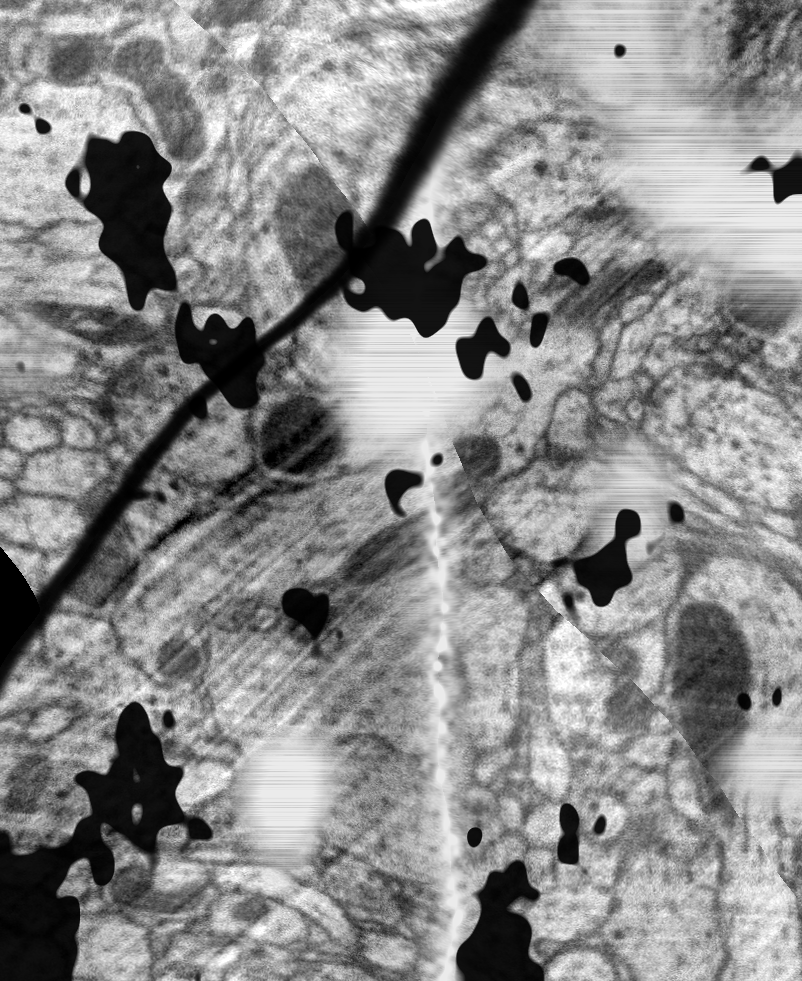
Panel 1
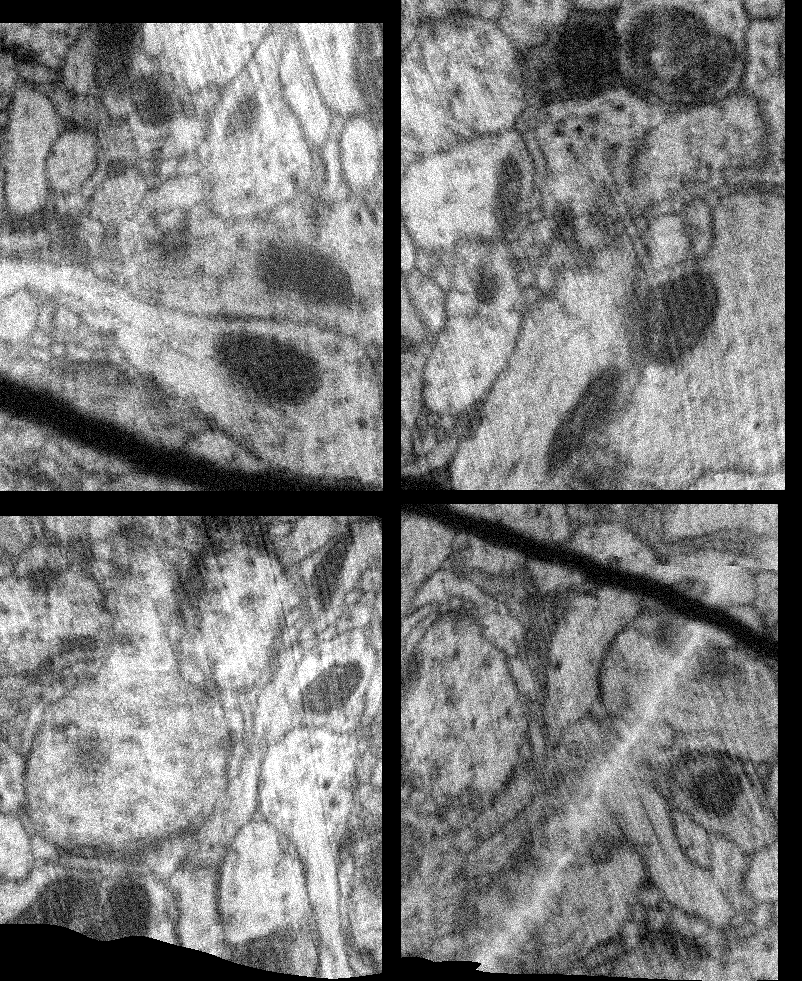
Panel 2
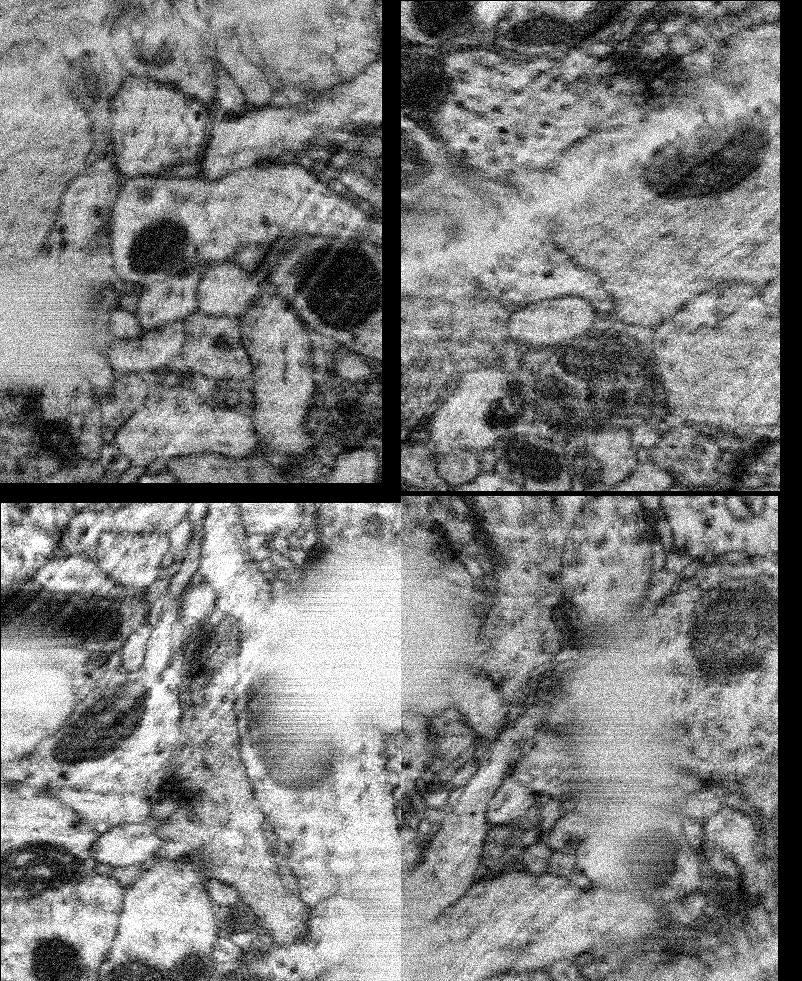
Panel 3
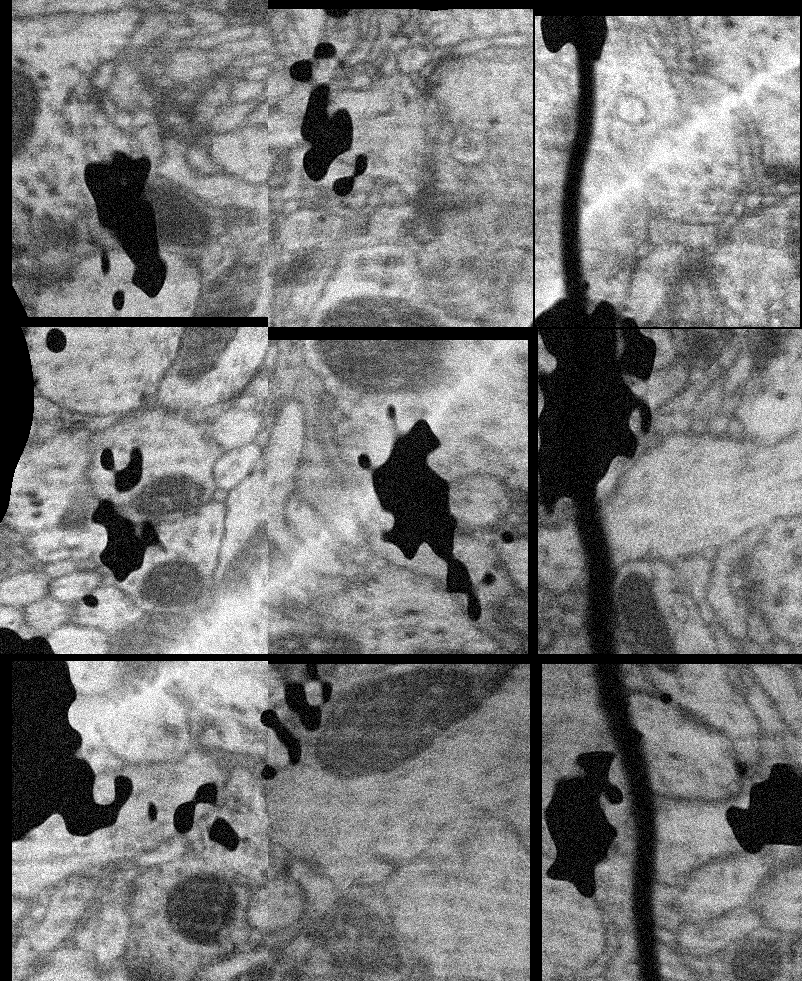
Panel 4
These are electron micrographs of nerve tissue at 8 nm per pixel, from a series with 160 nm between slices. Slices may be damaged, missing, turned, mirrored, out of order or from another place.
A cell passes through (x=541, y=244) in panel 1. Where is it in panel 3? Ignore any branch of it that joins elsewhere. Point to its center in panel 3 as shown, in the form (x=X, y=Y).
(x=514, y=800)

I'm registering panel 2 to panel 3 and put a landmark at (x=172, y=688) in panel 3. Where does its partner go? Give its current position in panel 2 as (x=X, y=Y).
(x=194, y=225)

